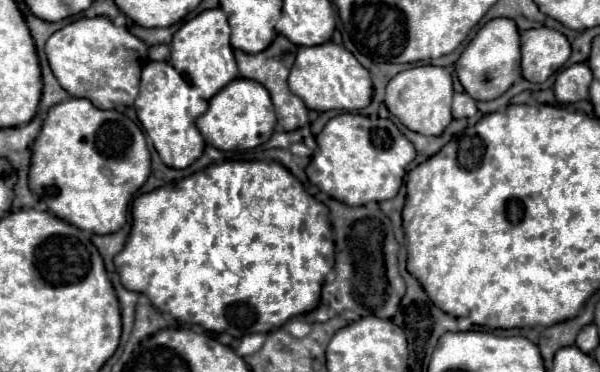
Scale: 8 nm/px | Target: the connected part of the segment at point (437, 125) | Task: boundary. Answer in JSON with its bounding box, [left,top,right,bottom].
[386,66,452,136]

